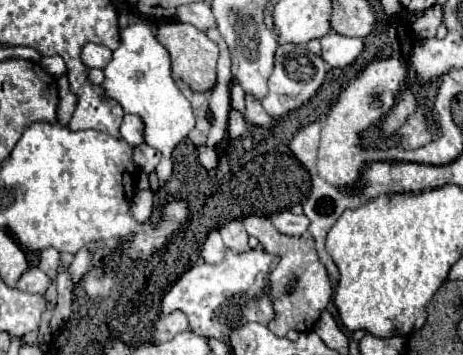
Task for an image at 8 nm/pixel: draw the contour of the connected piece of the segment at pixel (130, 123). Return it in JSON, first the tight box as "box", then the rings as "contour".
{"box":[120,114,144,146],"contour":[[[132,114],[124,116],[122,126],[120,126],[120,136],[122,136],[130,146],[138,146],[138,144],[144,142],[142,130],[144,130],[144,124],[142,124],[142,120],[140,120],[138,116],[132,116]]]}

